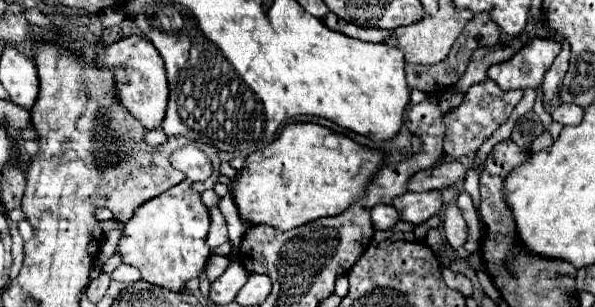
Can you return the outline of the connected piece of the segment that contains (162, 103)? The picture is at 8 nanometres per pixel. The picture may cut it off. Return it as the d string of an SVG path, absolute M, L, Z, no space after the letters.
M128 36L114 44L108 44L104 48L98 48L98 54L94 62L100 68L110 68L114 74L114 92L116 100L122 108L126 108L146 130L160 128L164 116L166 116L166 104L168 104L168 82L164 72L164 62L160 60L160 54L156 48L152 48L150 40L144 40L144 36Z

